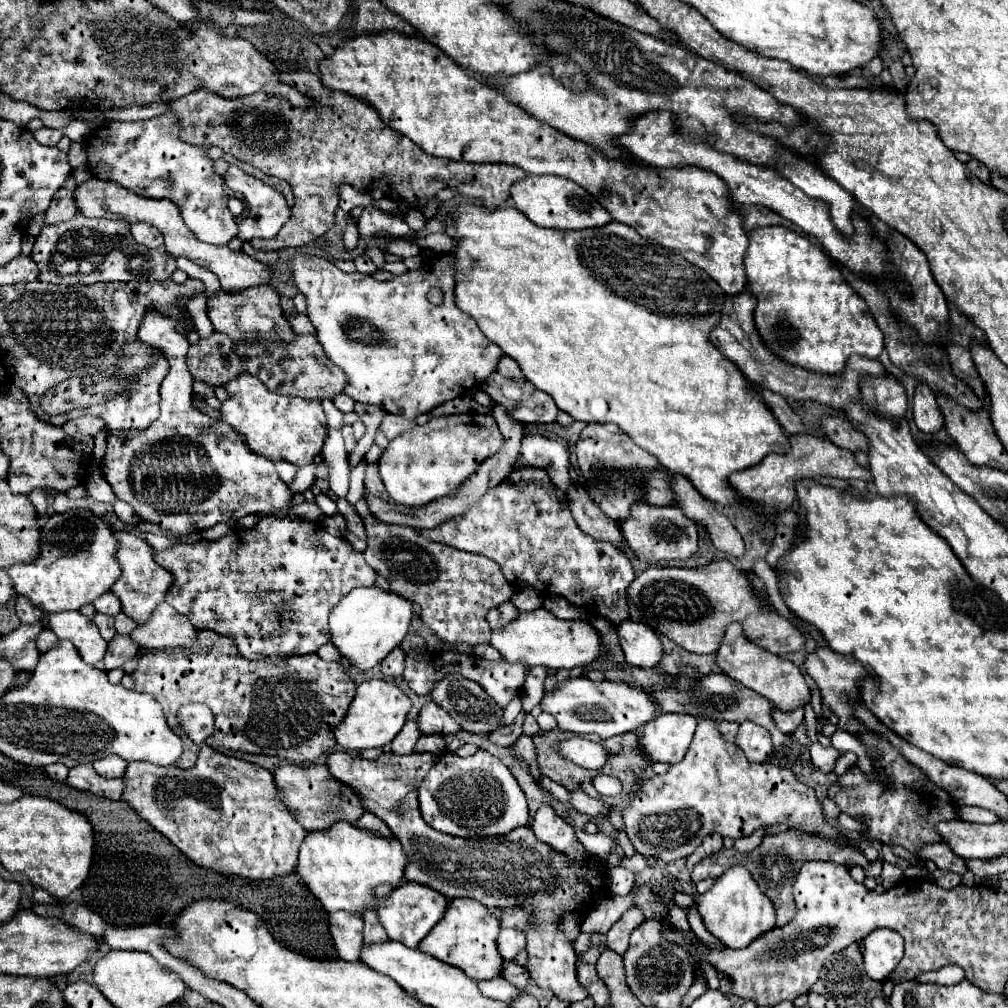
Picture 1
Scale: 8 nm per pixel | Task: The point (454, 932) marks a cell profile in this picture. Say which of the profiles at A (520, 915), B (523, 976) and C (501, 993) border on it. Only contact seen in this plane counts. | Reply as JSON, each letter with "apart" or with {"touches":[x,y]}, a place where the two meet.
{"A":{"touches":[499,921]},"B":{"touches":[502,968]},"C":{"touches":[490,979]}}

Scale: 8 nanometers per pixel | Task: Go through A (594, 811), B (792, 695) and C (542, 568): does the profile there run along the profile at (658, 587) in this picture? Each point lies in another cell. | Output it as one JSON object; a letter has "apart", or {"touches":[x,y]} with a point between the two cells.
{"A":"apart","B":{"touches":[747,636]},"C":{"touches":[626,596]}}

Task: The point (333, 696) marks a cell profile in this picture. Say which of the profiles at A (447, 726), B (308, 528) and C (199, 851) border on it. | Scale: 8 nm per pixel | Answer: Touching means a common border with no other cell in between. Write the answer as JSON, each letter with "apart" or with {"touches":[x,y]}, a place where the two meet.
{"A":"apart","B":{"touches":[227,636]},"C":{"touches":[210,746]}}

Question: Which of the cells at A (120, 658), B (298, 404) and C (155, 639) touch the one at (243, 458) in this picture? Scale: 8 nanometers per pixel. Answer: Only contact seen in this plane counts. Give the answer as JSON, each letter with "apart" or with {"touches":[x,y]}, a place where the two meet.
{"A":"apart","B":{"touches":[245,441]},"C":"apart"}

